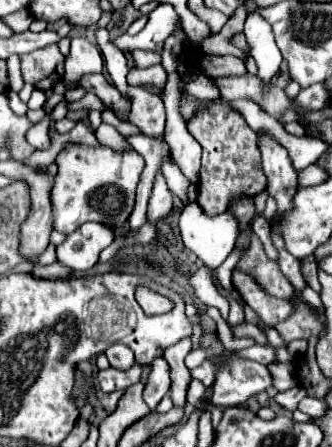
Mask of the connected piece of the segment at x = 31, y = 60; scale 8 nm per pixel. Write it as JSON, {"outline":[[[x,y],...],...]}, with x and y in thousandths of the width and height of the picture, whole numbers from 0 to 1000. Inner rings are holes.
{"outline":[[[148,98],[123,112],[63,121],[63,166],[69,179],[111,201],[154,201],[190,174],[190,121],[172,98]]]}

